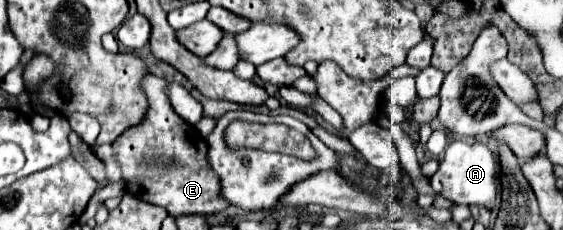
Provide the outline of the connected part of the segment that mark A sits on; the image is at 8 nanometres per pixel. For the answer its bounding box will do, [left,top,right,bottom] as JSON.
[431,138,497,208]

